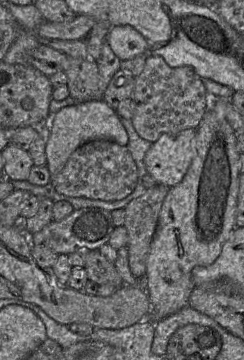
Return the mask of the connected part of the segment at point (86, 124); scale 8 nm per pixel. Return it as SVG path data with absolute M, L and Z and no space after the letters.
M104 100L68 106L57 112L52 122L45 150L50 180L63 169L71 154L80 145L98 139L110 140L122 146L128 144L128 134L119 115Z

